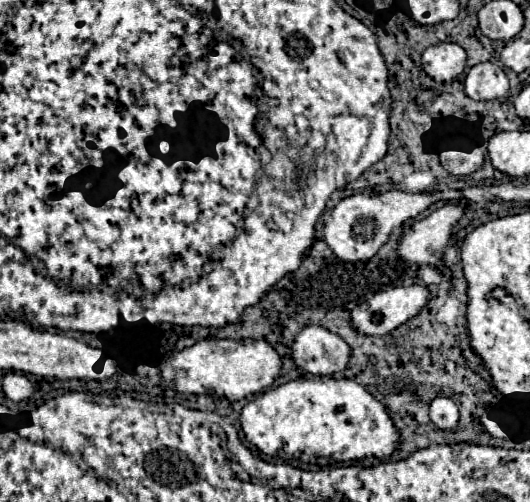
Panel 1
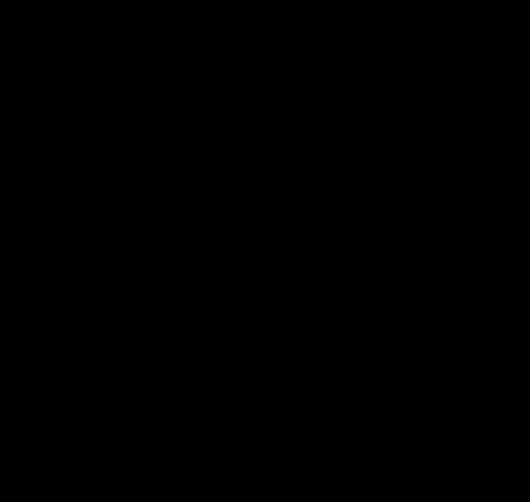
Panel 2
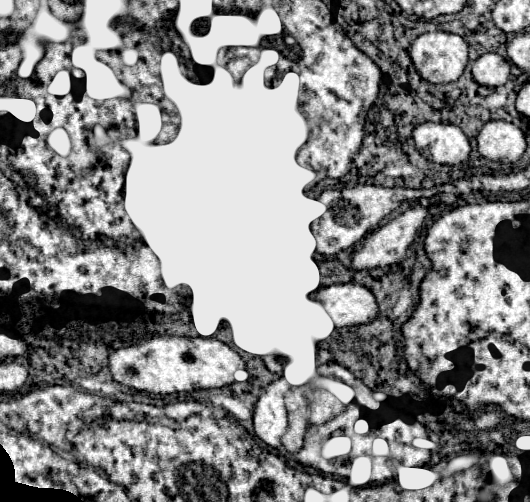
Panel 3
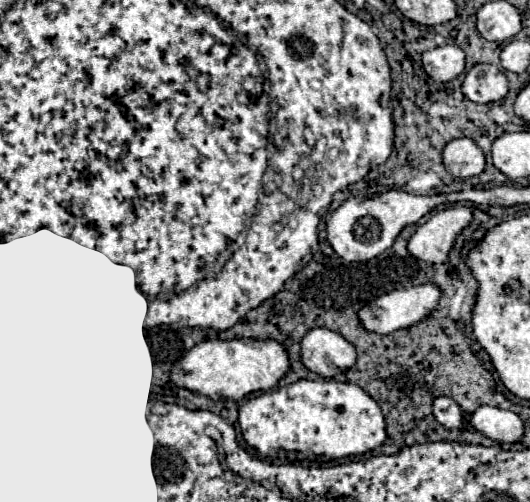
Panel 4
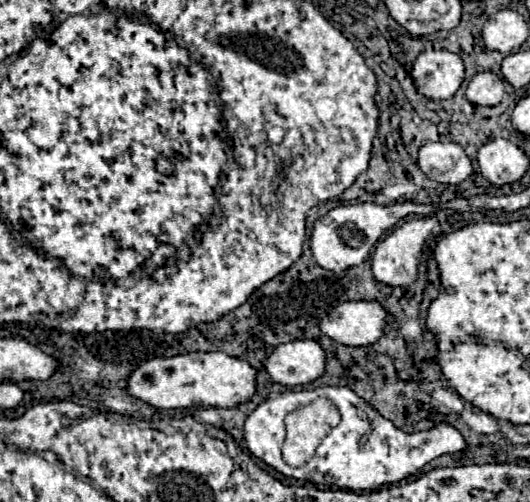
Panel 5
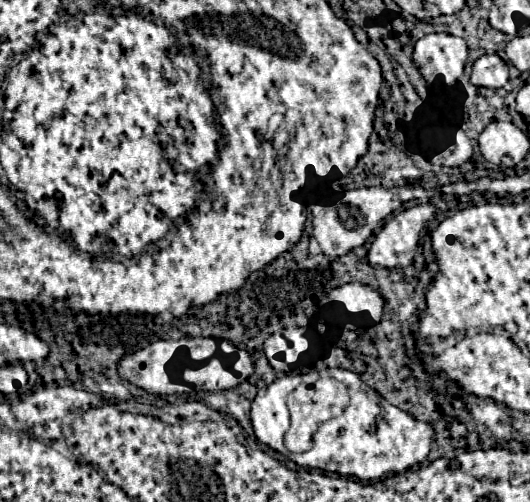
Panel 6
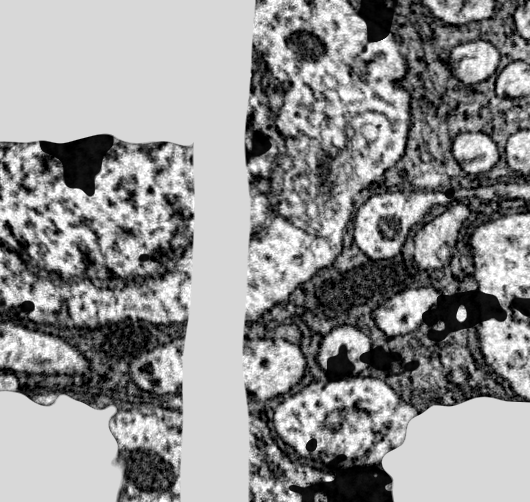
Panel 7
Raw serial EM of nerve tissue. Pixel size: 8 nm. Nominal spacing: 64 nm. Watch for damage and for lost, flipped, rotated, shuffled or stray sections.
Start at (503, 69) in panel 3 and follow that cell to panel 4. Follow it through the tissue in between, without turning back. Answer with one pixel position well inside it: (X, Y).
(485, 84)

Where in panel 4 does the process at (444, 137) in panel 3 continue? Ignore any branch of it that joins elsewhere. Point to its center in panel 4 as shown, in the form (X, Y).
(462, 158)

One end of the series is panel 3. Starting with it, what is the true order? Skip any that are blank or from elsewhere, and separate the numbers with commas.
3, 6, 5, 7, 1, 4

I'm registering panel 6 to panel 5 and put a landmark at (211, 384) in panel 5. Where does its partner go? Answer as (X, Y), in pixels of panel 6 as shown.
(215, 370)

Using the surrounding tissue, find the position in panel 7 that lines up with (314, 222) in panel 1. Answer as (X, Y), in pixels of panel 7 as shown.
(347, 223)

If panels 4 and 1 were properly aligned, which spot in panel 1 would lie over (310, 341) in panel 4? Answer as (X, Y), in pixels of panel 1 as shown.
(310, 341)

